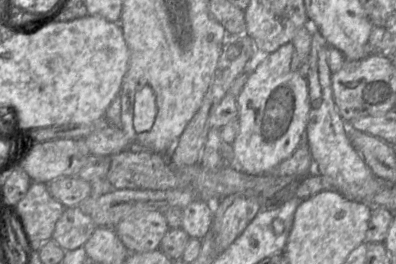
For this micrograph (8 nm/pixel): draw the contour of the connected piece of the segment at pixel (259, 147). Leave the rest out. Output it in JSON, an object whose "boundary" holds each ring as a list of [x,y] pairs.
{"boundary":[[[286,43],[273,53],[262,55],[255,69],[248,74],[246,82],[236,97],[239,133],[232,143],[235,166],[249,175],[263,175],[289,158],[300,144],[305,134],[309,118],[310,100],[306,77],[290,69],[295,47]]]}

